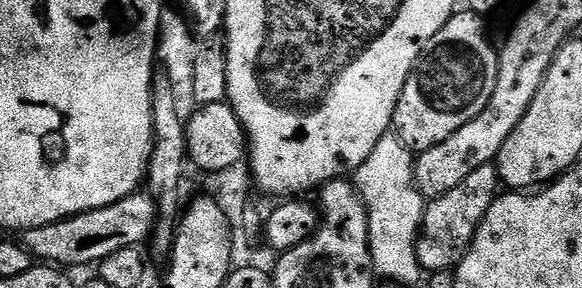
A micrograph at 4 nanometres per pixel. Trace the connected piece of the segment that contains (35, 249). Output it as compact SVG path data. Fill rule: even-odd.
M135 191L108 207L78 213L74 217L65 218L57 223L48 223L44 227L23 229L17 234L16 241L39 262L53 263L58 267L94 267L99 261L112 255L112 251L124 251L124 247L141 246L141 241L149 242L159 217L158 206L149 192Z

